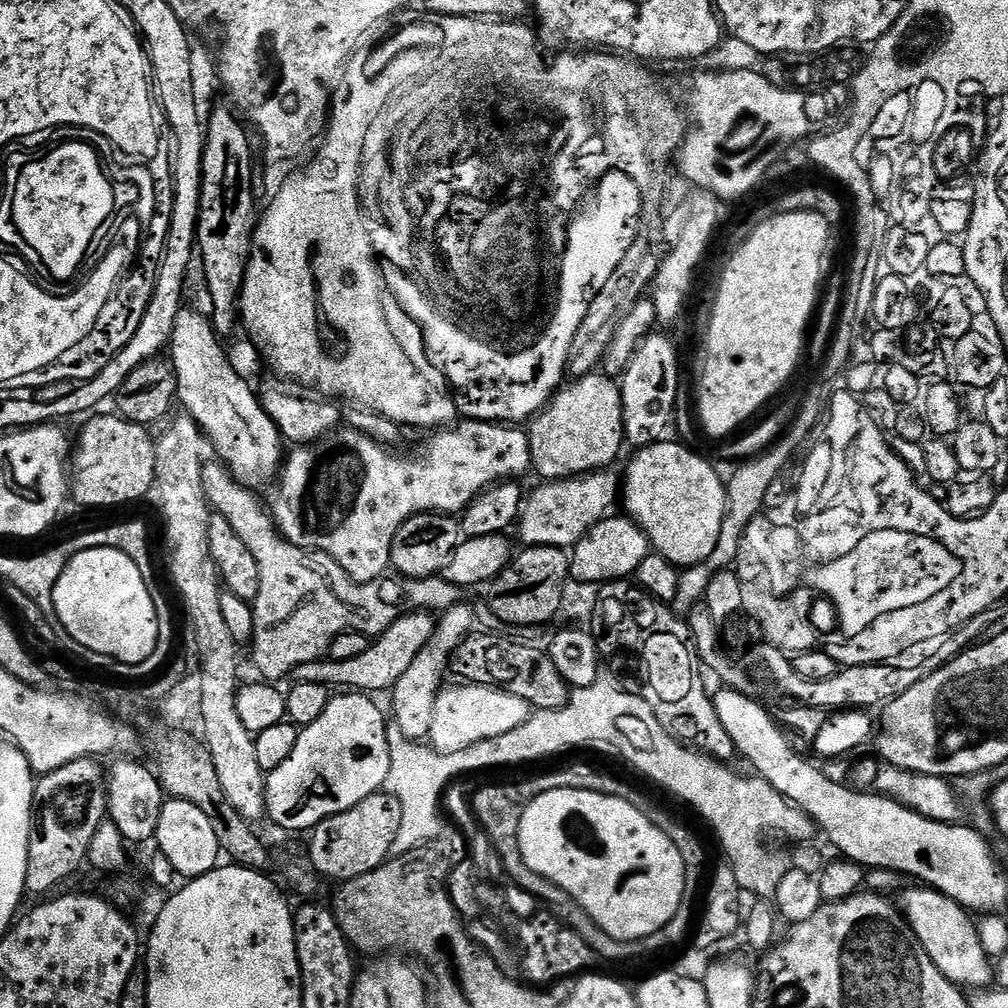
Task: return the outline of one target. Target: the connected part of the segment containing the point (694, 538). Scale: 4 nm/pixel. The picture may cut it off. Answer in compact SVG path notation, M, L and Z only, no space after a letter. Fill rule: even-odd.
M664 438L659 443L641 447L628 473L622 476L623 511L648 535L649 545L665 557L677 556L689 565L703 564L722 534L722 518L728 505L728 490L716 468L691 452L684 444L671 444ZM672 532L677 532L672 548Z

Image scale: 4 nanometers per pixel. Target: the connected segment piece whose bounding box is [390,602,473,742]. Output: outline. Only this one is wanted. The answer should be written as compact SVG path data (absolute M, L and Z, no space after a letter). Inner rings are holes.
M464 602L453 604L437 619L436 632L430 638L430 642L422 646L418 658L414 658L414 663L406 669L406 674L402 674L402 678L398 678L398 682L392 687L390 699L392 699L392 712L396 715L394 726L402 730L407 740L417 742L428 740L430 722L434 722L434 702L445 683L444 672L446 676L454 650L458 650L458 646L472 631L471 610L464 605Z

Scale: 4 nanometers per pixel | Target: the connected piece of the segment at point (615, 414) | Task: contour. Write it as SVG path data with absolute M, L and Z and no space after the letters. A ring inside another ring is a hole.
M603 374L584 376L577 384L565 383L552 402L531 418L526 431L532 451L532 468L541 476L541 481L568 480L571 476L611 469L620 451L626 448L621 385L613 377Z

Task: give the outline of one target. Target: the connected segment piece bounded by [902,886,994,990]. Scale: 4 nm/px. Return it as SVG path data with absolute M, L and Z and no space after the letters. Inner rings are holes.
M912 887L916 888L910 889L905 894L902 911L912 928L912 933L916 935L918 942L926 950L930 962L934 962L934 966L938 966L938 970L951 984L955 984L961 989L987 989L994 980L994 964L986 950L983 949L977 923L971 920L973 917L970 915L969 909L963 908L957 900L943 896L935 888Z

